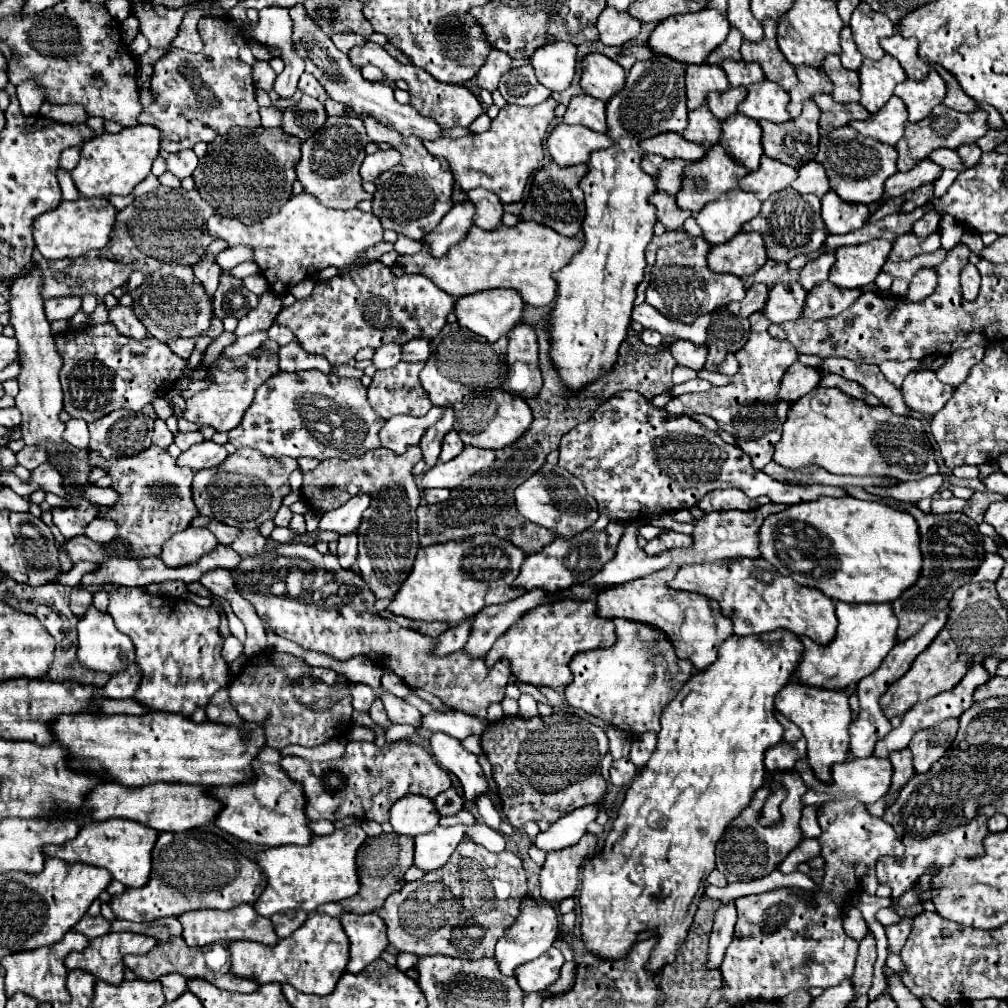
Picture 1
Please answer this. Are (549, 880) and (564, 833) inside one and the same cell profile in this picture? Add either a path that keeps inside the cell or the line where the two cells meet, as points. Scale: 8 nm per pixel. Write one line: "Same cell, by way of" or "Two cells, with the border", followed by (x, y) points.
Two cells, with the border (547, 854), (552, 851), (566, 849), (566, 847), (572, 847), (572, 845), (575, 845), (578, 841), (580, 841), (580, 839), (587, 832)

